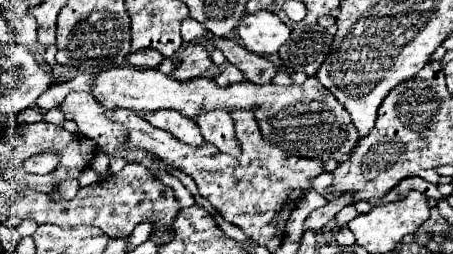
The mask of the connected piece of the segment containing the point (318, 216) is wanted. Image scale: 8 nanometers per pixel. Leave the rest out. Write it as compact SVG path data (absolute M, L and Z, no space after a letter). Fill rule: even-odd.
M344 194L344 196L340 196L340 198L334 198L334 200L328 202L326 206L314 210L314 212L306 218L304 228L312 228L312 230L324 228L344 206L348 206L348 204L352 204L352 202L354 202L352 194Z

